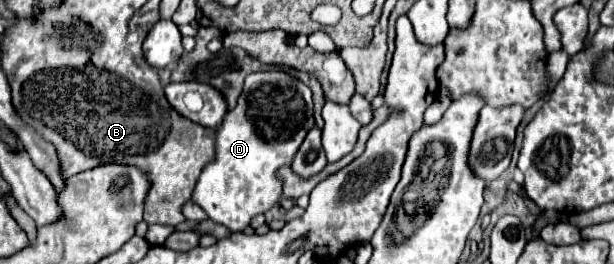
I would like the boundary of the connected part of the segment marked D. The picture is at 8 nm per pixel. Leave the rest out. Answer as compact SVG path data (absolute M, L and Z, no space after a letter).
M267 71L267 73L249 75L245 79L245 87L237 101L237 107L229 111L223 123L217 127L215 159L203 167L197 179L197 185L193 189L191 201L197 203L209 215L209 219L225 225L231 231L243 231L255 215L269 211L281 199L283 181L279 179L277 171L293 163L295 153L299 151L305 135L309 133L313 125L315 121L313 121L311 91L299 79L293 79L291 75L283 71Z

